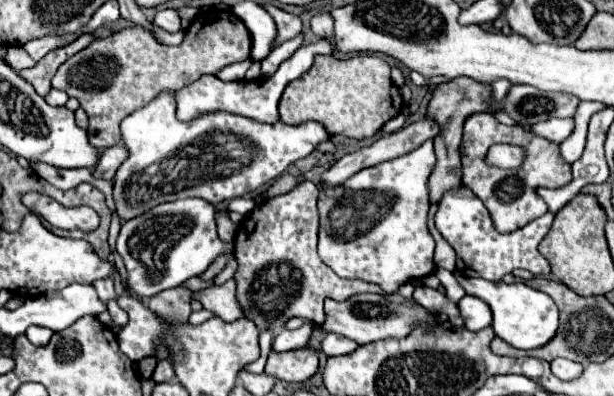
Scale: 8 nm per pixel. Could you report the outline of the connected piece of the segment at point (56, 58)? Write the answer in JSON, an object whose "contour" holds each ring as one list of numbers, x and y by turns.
{"contour":[[93,33,79,35,79,39,75,39,71,45,65,45,65,47,59,47,55,51,49,51,35,67,21,69,19,75,23,79,27,79,27,83,31,83,41,97,45,97,51,91,51,79,53,79,55,71,59,69,59,65,65,63,71,55,79,53,81,49,85,49,93,41,95,41,95,35]]}

